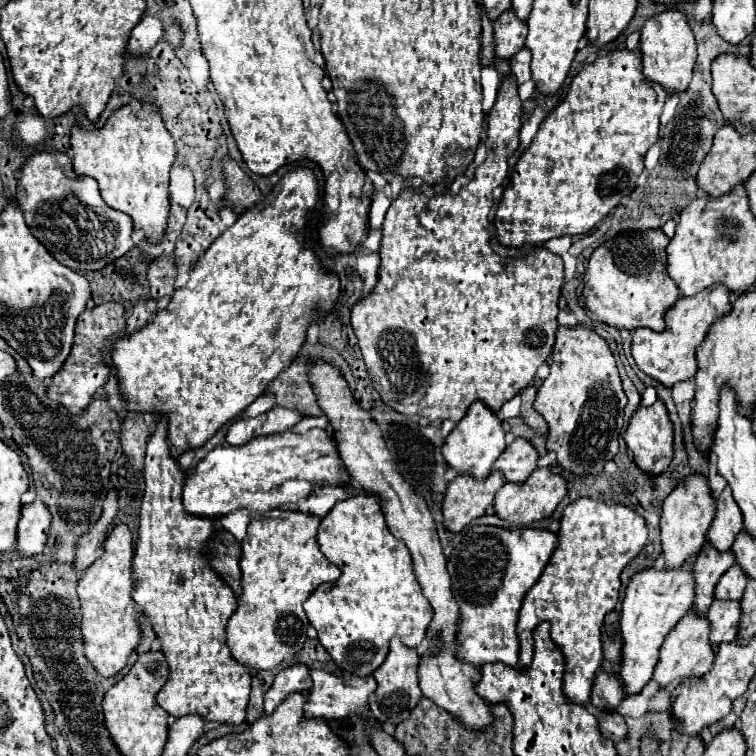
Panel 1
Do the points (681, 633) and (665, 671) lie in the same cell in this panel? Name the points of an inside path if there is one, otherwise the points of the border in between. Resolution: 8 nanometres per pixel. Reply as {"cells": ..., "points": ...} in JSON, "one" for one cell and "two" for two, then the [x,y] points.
{"cells":"one","points":[[674,651]]}

